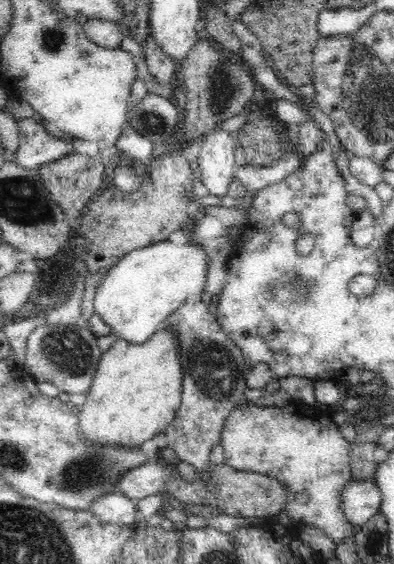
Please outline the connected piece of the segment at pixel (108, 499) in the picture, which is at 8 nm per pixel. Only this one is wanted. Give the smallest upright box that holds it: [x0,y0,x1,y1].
[88,492,136,526]

